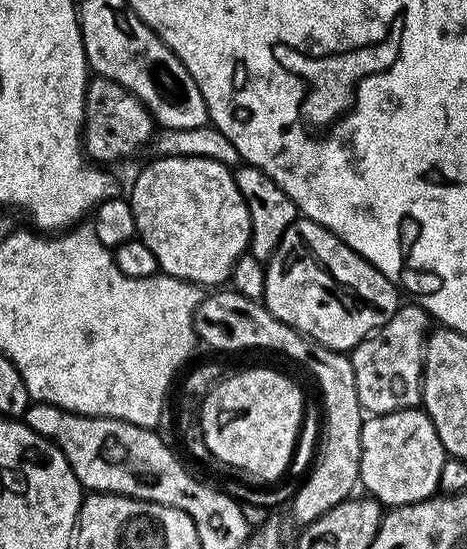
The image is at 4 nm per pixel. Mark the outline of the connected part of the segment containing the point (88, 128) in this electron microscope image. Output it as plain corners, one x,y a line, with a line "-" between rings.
93,75
89,79
84,103
82,148
93,161
104,165
124,160
134,155
147,140
149,143
153,136
154,121
148,108
130,90
126,90
126,86
105,76

